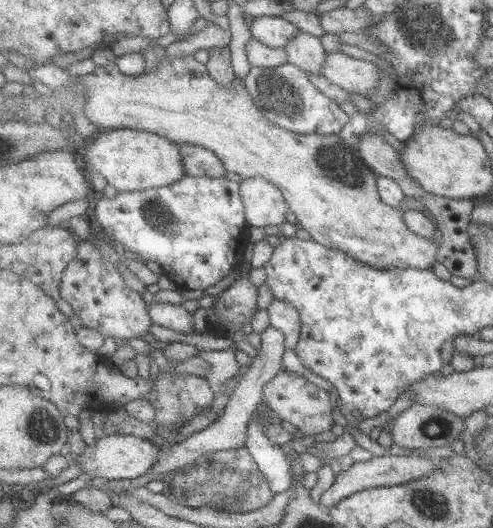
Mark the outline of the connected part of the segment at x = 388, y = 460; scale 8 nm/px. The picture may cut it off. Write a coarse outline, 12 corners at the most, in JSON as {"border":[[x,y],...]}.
{"border":[[372,456],[335,477],[320,496],[330,510],[356,491],[430,474],[431,460]]}

